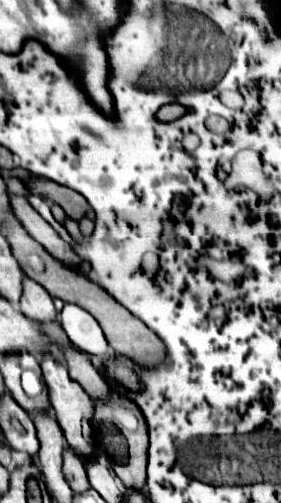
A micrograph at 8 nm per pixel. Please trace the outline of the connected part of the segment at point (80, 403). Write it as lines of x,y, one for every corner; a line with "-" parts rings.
43,356
39,364
41,364
41,370
43,370
43,378
45,378
47,386
49,386
51,406
53,406
53,410
55,410
55,418
57,418
57,422
59,422
63,434
65,434
65,440
67,440
69,448
71,448
75,454
79,454
81,458
85,458
85,460
87,460
87,458
93,458
93,456
91,456
93,450
89,448
89,444
85,442
85,438
83,438
83,434
81,434
81,422
83,422
83,420
89,420
89,422
93,420
93,404
95,404
95,402
87,396
87,392
85,392
75,380
71,380
67,368
61,366
59,362
55,362
51,356

